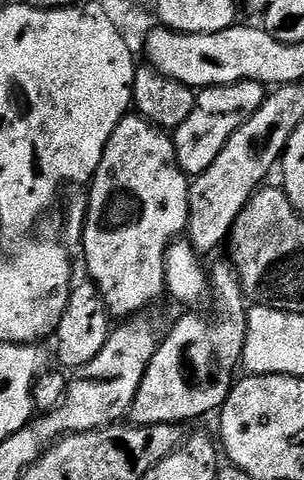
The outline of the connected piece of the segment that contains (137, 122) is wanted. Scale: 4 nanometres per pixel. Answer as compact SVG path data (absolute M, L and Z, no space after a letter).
M127 116L115 132L111 132L103 160L87 186L87 212L79 249L85 253L88 281L97 285L114 319L132 319L148 311L145 309L166 293L165 253L171 243L185 234L189 215L189 184L190 179L177 167L173 140L166 131L153 126L146 118Z

